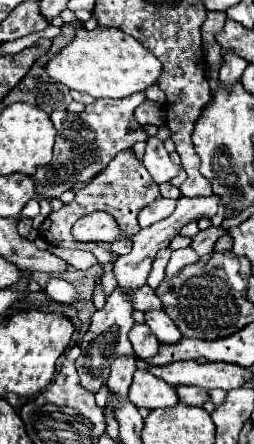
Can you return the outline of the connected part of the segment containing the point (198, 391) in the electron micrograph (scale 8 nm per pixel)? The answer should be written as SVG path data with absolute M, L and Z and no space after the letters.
M192 385L176 387L176 393L178 393L180 403L184 403L184 405L200 405L202 407L204 401L208 401L208 393L202 387L192 387Z

